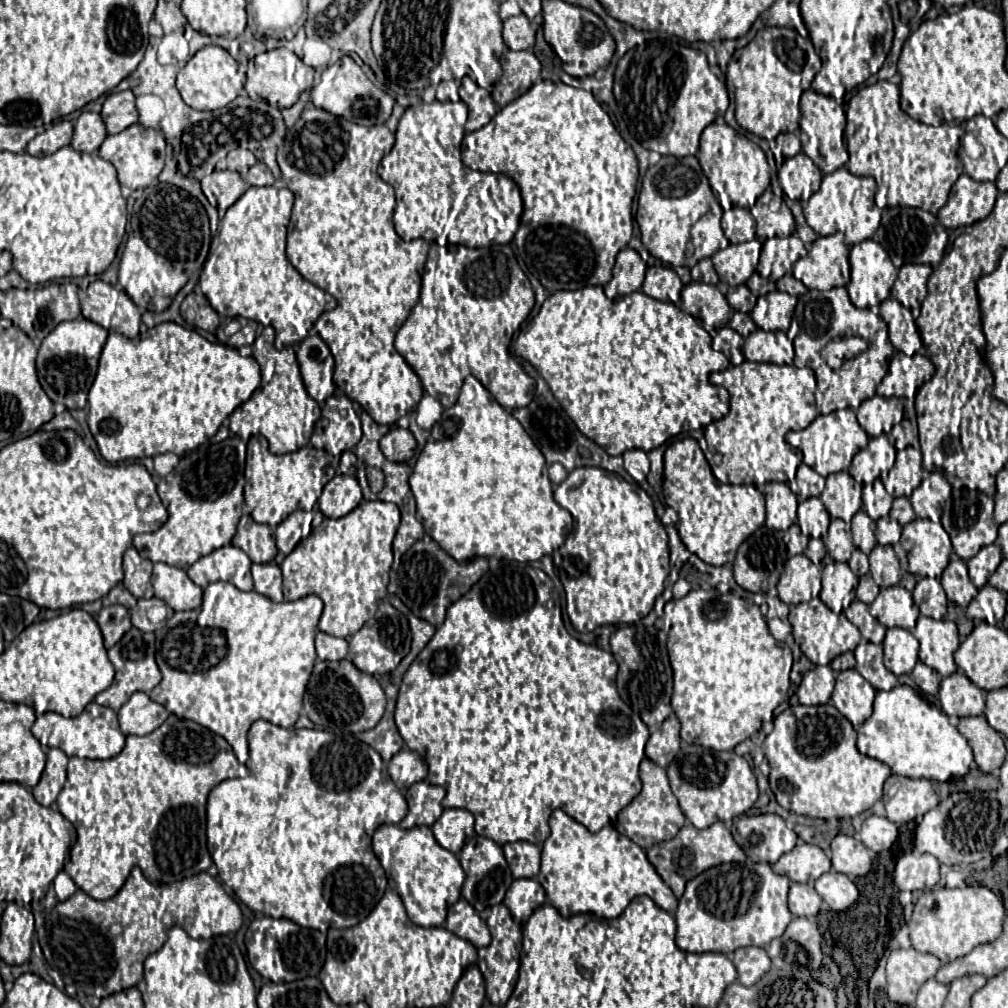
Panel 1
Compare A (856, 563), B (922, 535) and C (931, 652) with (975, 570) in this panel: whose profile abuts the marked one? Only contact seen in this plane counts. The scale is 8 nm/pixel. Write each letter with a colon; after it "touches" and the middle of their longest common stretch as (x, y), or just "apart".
A: apart
B: apart
C: apart

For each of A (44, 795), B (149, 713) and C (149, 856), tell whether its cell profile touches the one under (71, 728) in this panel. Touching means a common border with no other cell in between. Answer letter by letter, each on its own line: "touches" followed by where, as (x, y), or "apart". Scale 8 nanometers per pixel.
A: touches (59, 749)
B: touches (119, 725)
C: touches (100, 759)

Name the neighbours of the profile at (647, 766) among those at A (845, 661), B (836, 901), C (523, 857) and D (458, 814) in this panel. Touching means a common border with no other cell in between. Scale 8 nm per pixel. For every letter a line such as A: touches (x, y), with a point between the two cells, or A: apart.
A: apart
B: apart
C: apart
D: apart

